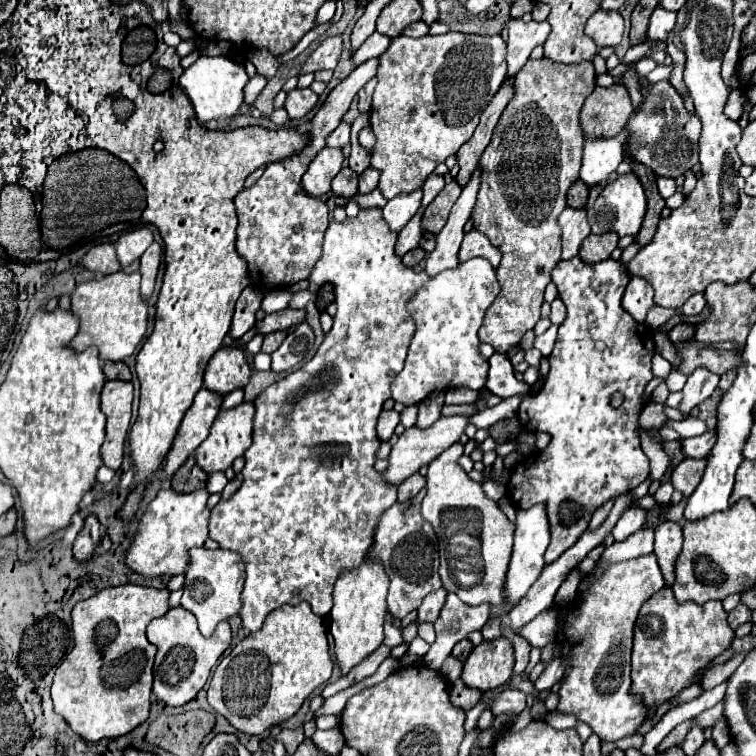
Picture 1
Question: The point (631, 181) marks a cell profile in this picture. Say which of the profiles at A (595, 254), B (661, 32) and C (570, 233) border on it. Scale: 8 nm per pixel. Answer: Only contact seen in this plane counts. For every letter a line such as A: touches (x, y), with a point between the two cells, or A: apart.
A: touches (607, 232)
B: apart
C: touches (588, 222)

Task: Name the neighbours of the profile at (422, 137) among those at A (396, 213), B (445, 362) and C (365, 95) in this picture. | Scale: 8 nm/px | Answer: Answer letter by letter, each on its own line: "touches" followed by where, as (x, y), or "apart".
A: touches (403, 192)
B: apart
C: touches (373, 92)

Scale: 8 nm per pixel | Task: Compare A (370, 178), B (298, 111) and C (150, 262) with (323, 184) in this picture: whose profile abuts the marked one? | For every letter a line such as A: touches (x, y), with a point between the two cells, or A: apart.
A: apart
B: apart
C: apart

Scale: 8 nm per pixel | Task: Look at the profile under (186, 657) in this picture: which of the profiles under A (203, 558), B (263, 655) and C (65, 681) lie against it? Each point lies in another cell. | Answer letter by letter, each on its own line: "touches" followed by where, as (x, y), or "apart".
A: touches (197, 622)
B: touches (215, 665)
C: touches (156, 649)

